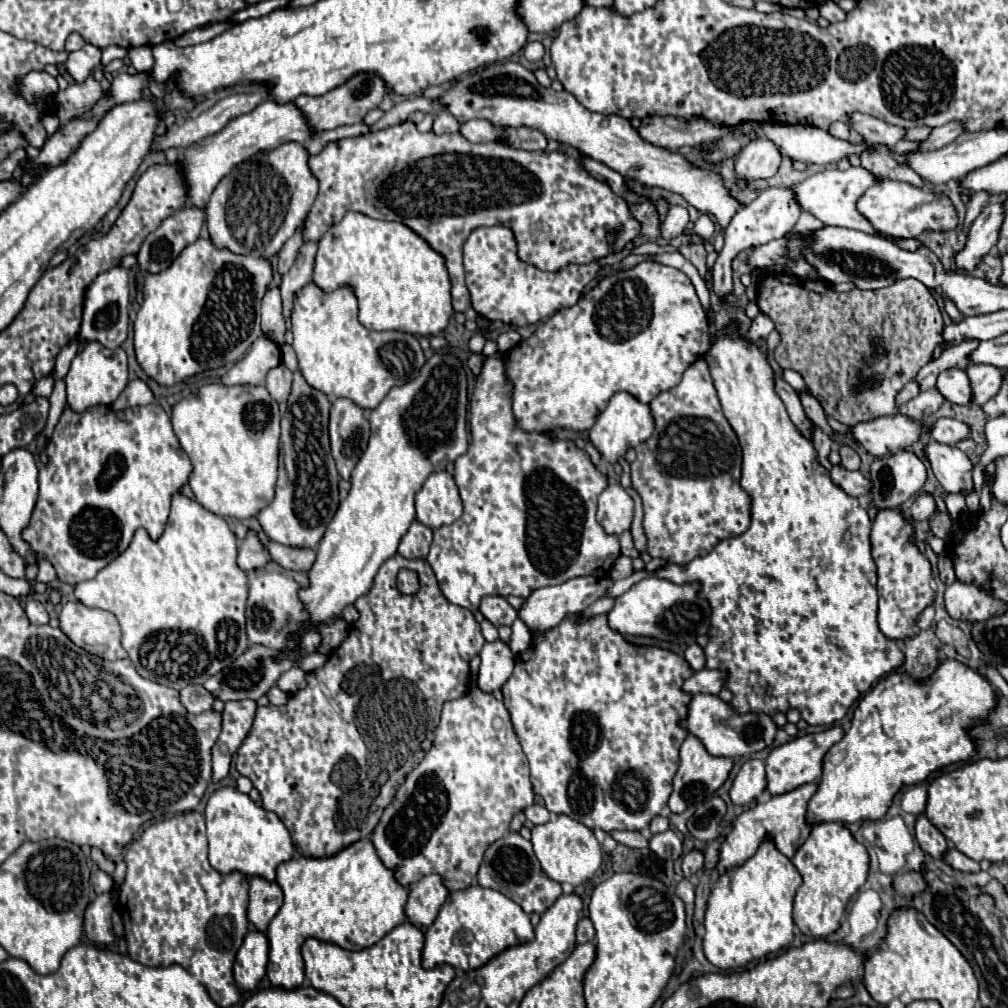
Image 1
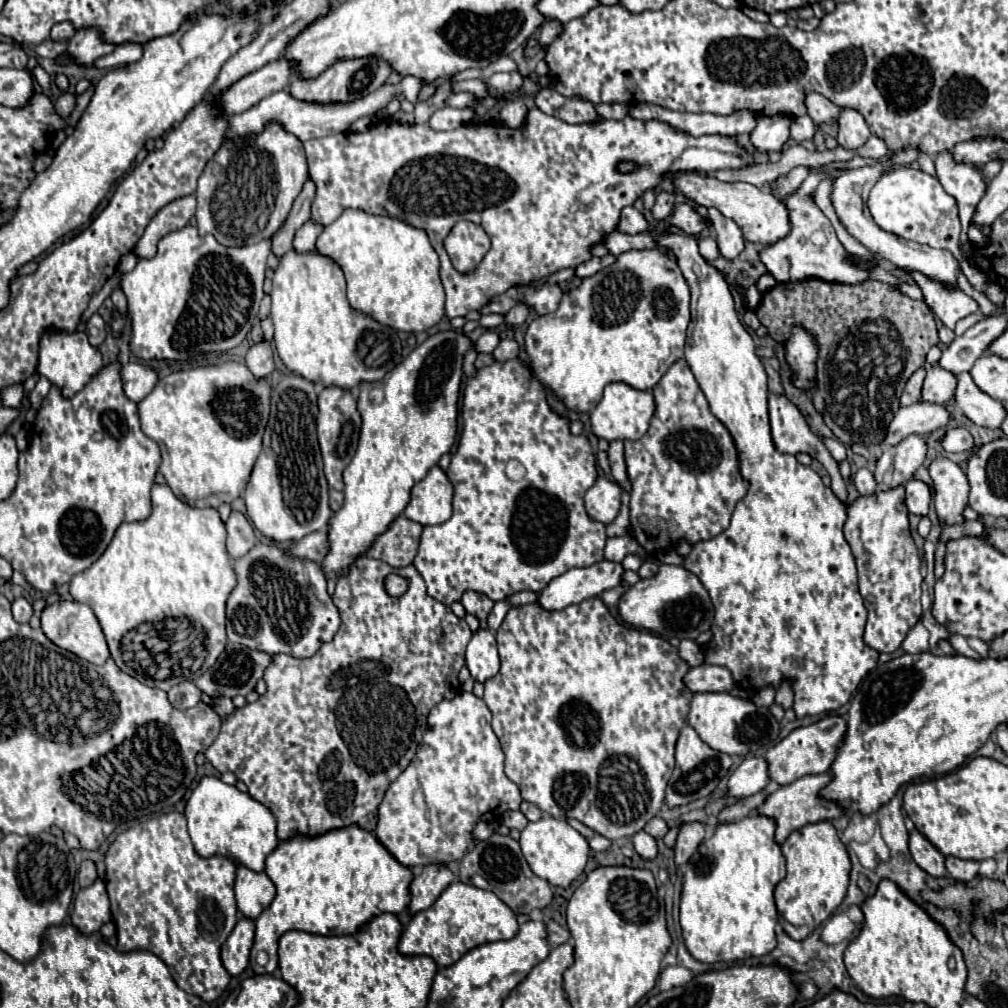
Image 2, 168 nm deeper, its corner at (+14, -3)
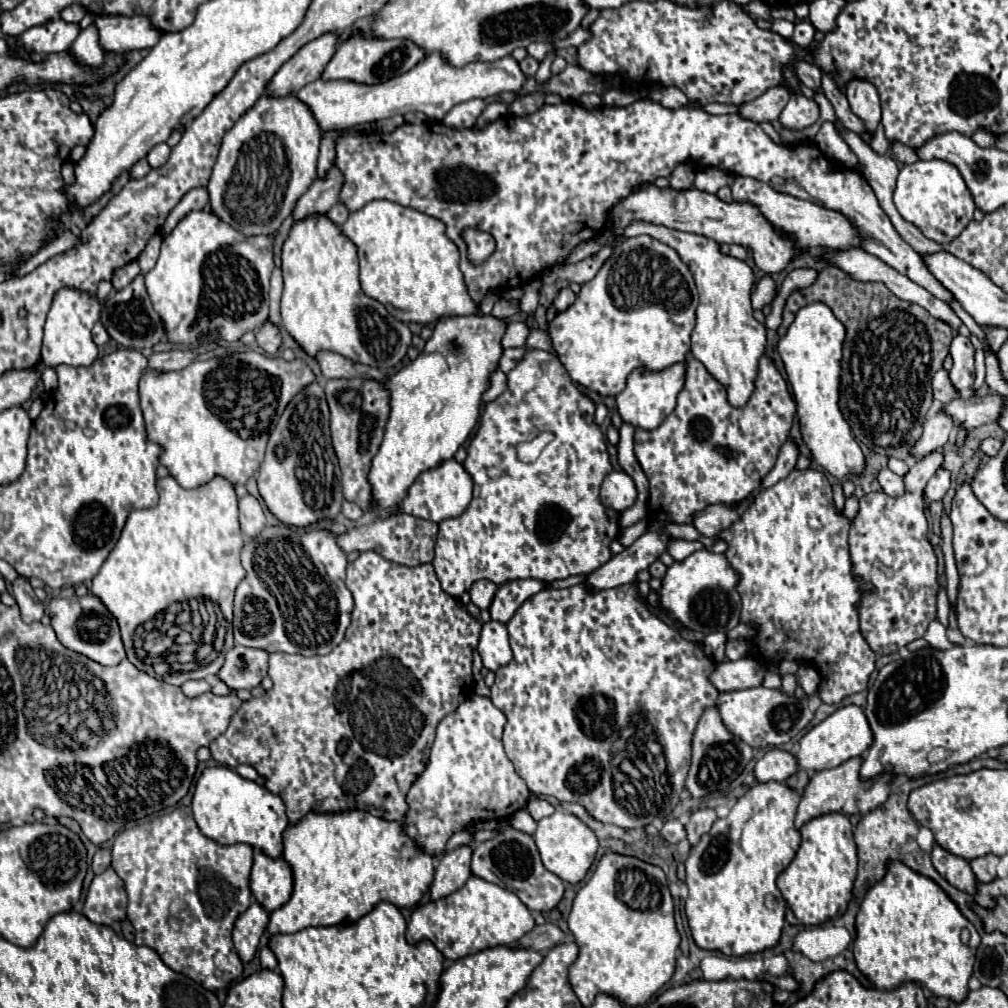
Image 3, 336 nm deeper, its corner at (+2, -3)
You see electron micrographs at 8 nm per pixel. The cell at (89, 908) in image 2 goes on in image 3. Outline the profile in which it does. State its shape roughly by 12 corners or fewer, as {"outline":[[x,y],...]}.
{"outline":[[114,868],[96,874],[84,916],[110,926],[126,918],[126,888]]}

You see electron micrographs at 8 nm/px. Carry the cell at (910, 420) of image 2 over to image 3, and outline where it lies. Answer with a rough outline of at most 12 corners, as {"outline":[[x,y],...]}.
{"outline":[[1004,396],[958,398],[944,406],[974,430],[1002,416]]}

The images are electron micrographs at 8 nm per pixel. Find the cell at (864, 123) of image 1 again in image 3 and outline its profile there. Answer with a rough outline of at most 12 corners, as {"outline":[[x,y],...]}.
{"outline":[[794,58],[798,80],[812,90],[820,88],[822,72],[810,62]]}

